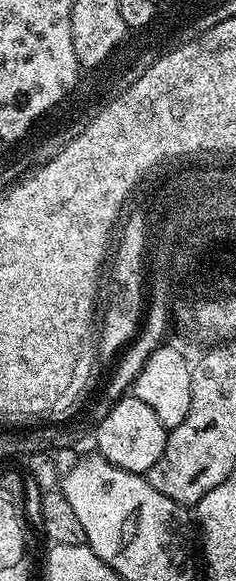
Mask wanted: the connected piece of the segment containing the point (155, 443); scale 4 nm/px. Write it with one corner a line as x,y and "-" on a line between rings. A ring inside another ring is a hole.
126,394
123,400
116,401
108,408
105,409
106,417
102,416
97,421
98,433
94,436
95,442
98,443
97,455
129,472
149,472
160,454
164,454
168,429
162,425
160,418
156,418
155,412
133,394

